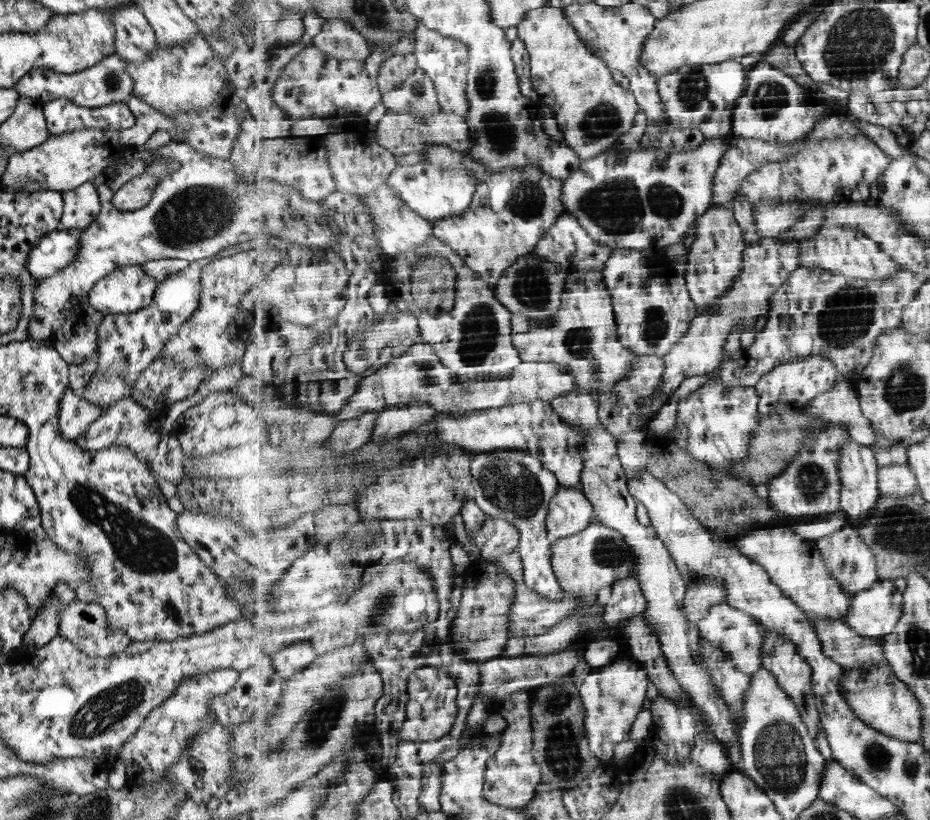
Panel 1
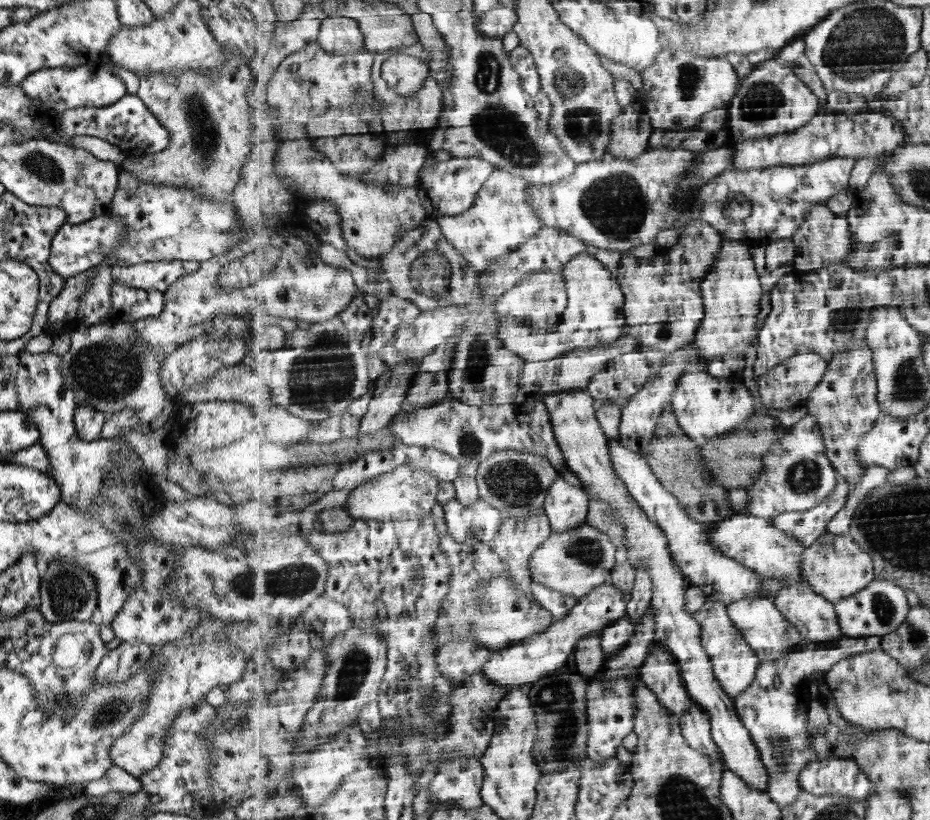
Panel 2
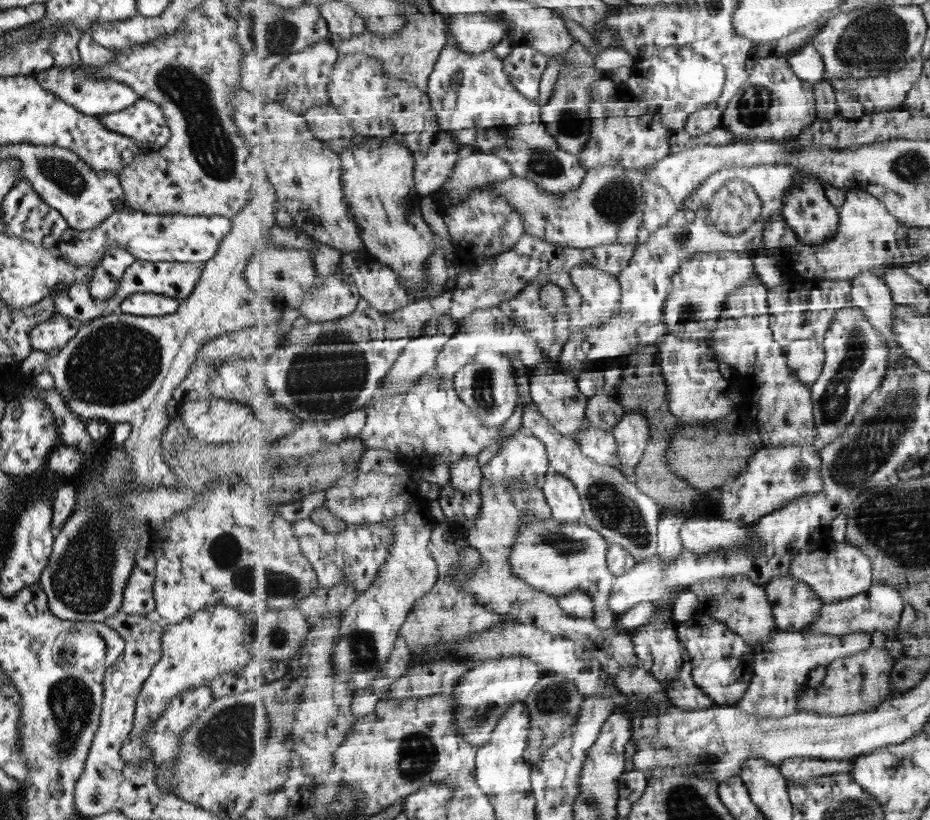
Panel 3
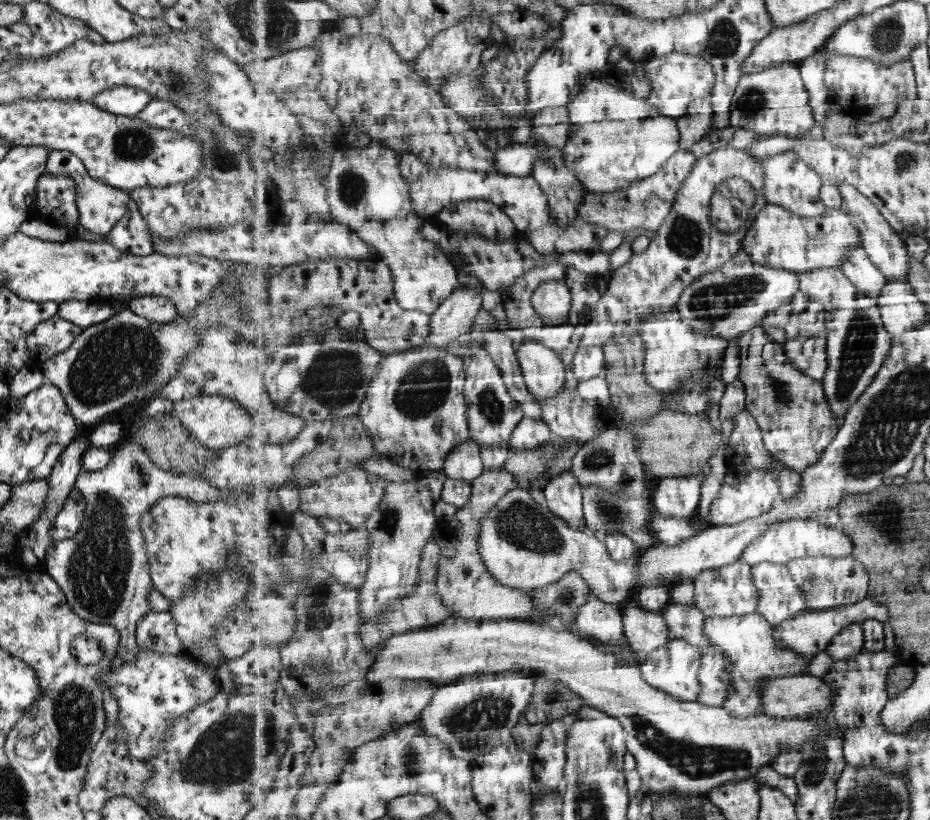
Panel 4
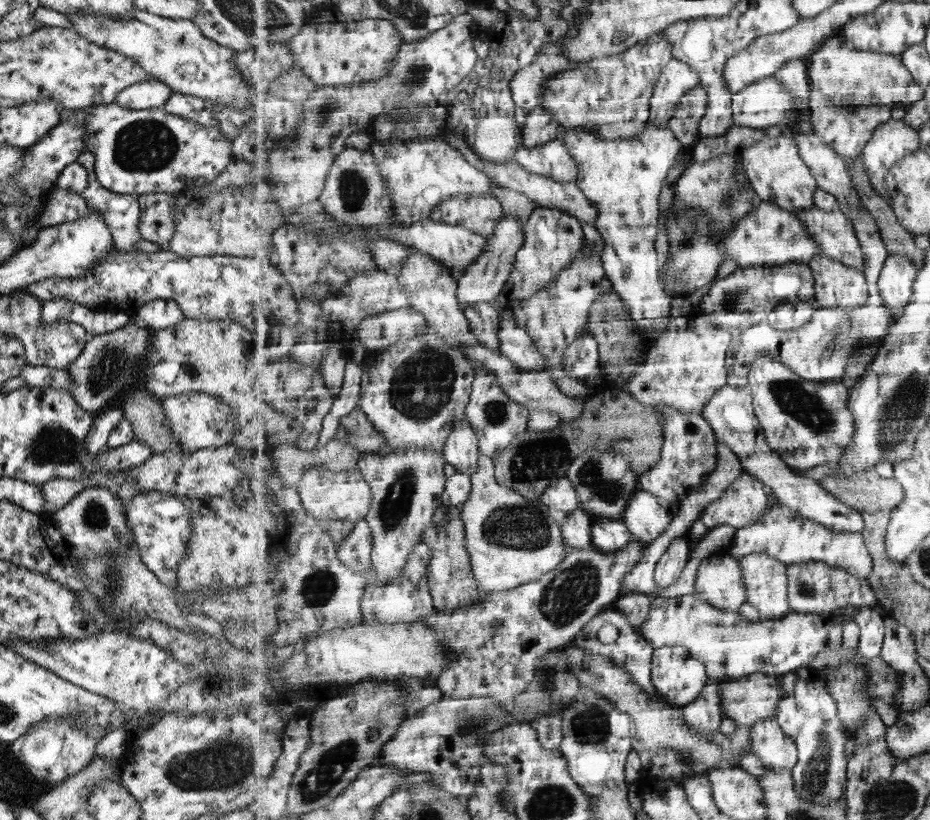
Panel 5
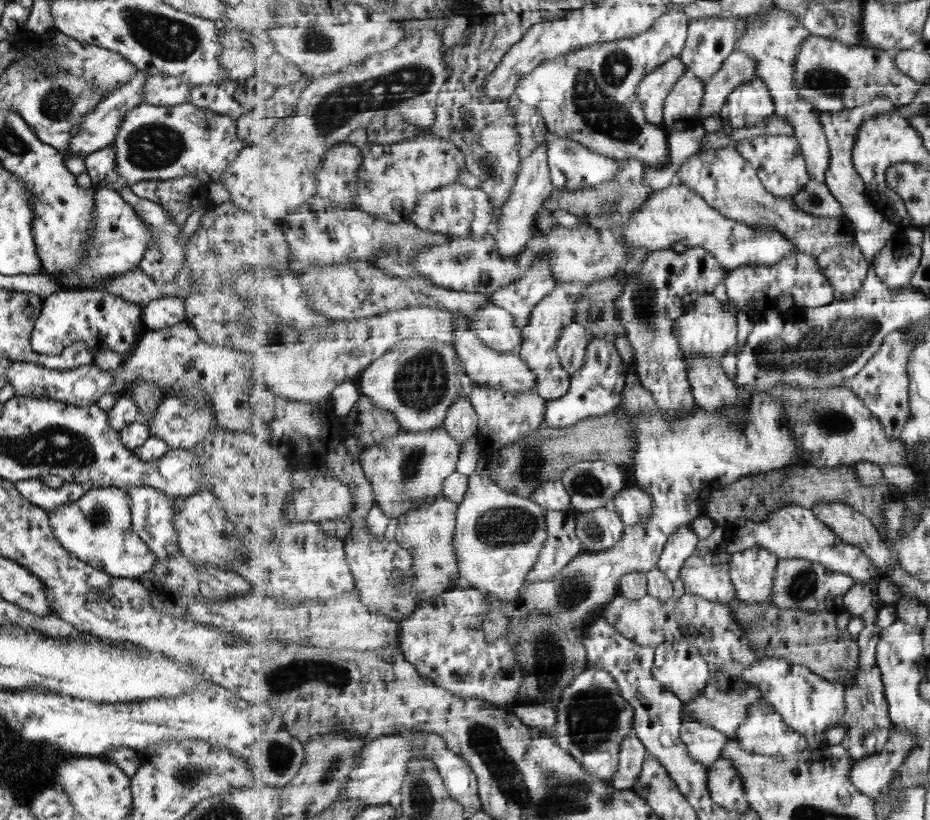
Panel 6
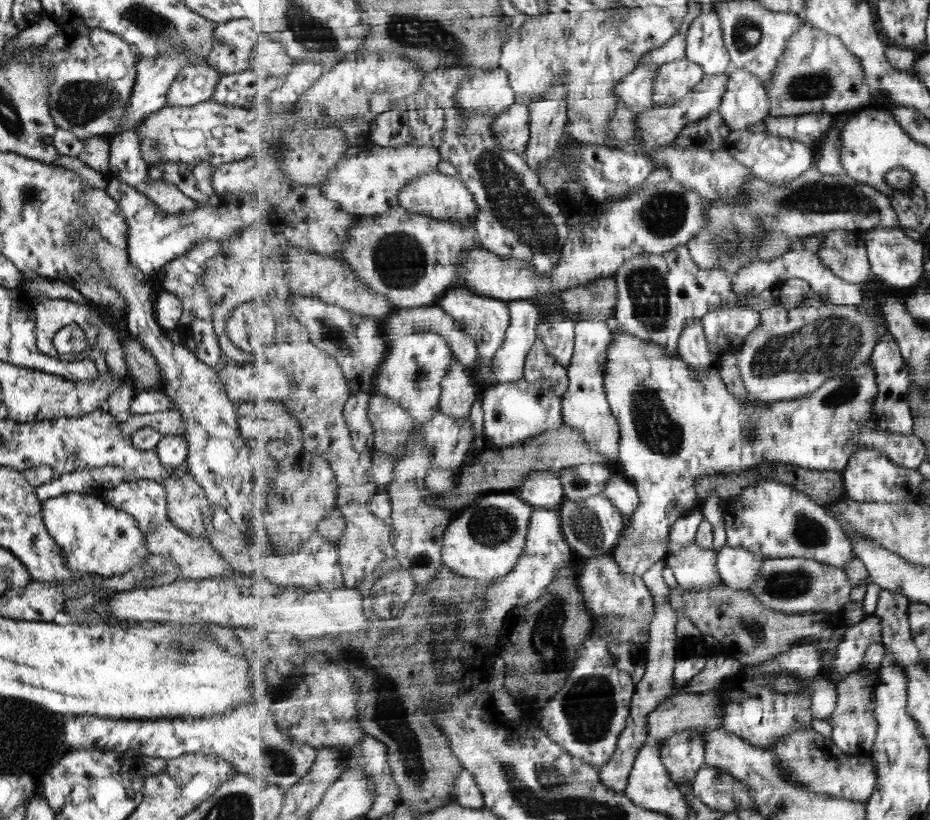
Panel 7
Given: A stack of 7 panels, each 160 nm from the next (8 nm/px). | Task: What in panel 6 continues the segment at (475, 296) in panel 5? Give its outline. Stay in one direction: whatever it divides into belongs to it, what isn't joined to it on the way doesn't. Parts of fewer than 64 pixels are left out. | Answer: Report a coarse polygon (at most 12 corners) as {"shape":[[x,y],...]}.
{"shape":[[550,139],[522,159],[518,183],[503,206],[498,241],[518,258],[553,192]]}

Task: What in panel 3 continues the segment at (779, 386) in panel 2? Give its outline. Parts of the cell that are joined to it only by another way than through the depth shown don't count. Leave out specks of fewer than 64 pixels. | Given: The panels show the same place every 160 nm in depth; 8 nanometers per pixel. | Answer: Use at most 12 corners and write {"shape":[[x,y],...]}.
{"shape":[[795,340],[788,364],[811,386],[826,366],[826,350],[815,340]]}

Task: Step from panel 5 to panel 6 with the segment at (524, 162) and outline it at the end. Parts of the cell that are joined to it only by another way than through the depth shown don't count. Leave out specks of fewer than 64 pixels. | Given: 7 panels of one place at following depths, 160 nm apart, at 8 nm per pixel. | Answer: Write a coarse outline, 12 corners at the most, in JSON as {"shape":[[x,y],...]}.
{"shape":[[554,135],[554,187],[579,190],[620,171],[617,159]]}

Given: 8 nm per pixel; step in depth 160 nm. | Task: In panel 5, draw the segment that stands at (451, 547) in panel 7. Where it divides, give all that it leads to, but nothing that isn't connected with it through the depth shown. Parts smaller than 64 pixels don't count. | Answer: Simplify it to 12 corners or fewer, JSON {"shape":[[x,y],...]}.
{"shape":[[481,456],[461,509],[479,589],[509,591],[569,551],[541,501]]}

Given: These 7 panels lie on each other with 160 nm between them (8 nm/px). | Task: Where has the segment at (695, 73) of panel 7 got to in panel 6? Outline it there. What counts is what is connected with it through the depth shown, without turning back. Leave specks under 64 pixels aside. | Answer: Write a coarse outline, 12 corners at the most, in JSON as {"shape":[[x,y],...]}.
{"shape":[[687,72],[663,103],[669,133],[701,126],[706,84]]}

